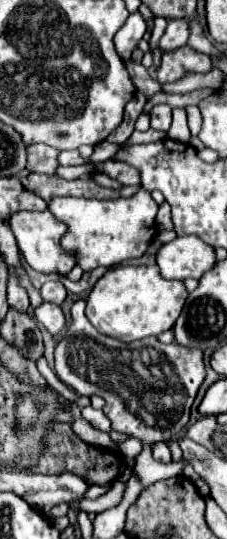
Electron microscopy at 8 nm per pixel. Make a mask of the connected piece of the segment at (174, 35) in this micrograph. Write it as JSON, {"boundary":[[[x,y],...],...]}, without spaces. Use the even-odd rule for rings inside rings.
{"boundary":[[[180,18],[180,20],[170,20],[168,28],[164,32],[164,36],[160,38],[158,50],[164,52],[172,52],[176,48],[182,48],[188,42],[188,18]]]}

